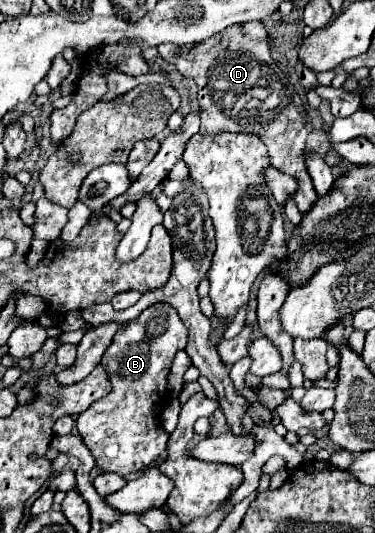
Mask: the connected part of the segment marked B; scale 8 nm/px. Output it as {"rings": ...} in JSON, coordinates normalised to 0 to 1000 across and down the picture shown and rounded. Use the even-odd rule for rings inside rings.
{"rings":[[[413,568],[403,576],[392,576],[365,598],[333,606],[301,632],[301,644],[285,651],[285,659],[275,662],[269,685],[291,704],[291,715],[301,722],[296,737],[275,749],[264,749],[259,756],[248,756],[232,771],[221,771],[205,782],[205,809],[221,824],[221,831],[232,835],[232,842],[243,846],[259,876],[280,887],[312,887],[323,895],[355,887],[355,884],[376,884],[392,880],[403,872],[419,869],[424,854],[440,846],[451,816],[445,809],[429,801],[429,771],[440,760],[440,749],[451,749],[451,730],[445,730],[445,707],[451,707],[451,692],[461,681],[461,670],[472,659],[493,655],[499,647],[499,621],[493,621],[493,606],[483,606],[472,583],[461,583],[461,576],[451,568]]]}

